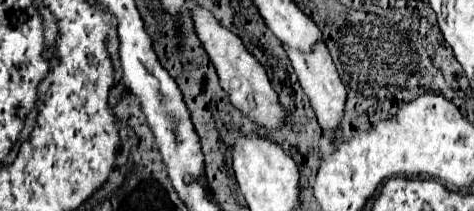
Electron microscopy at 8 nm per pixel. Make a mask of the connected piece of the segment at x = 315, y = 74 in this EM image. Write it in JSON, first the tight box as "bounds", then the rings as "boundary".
{"bounds":[285,43,347,131],"boundary":[[[317,43],[317,47],[313,47],[313,53],[301,53],[301,51],[293,51],[291,47],[285,47],[293,69],[299,77],[299,83],[305,91],[305,95],[311,101],[311,107],[317,115],[317,121],[321,125],[321,129],[325,131],[337,131],[341,127],[343,115],[345,115],[345,103],[347,103],[347,91],[345,85],[341,83],[341,77],[337,75],[337,69],[333,67],[333,59],[325,47],[325,43]]]}

